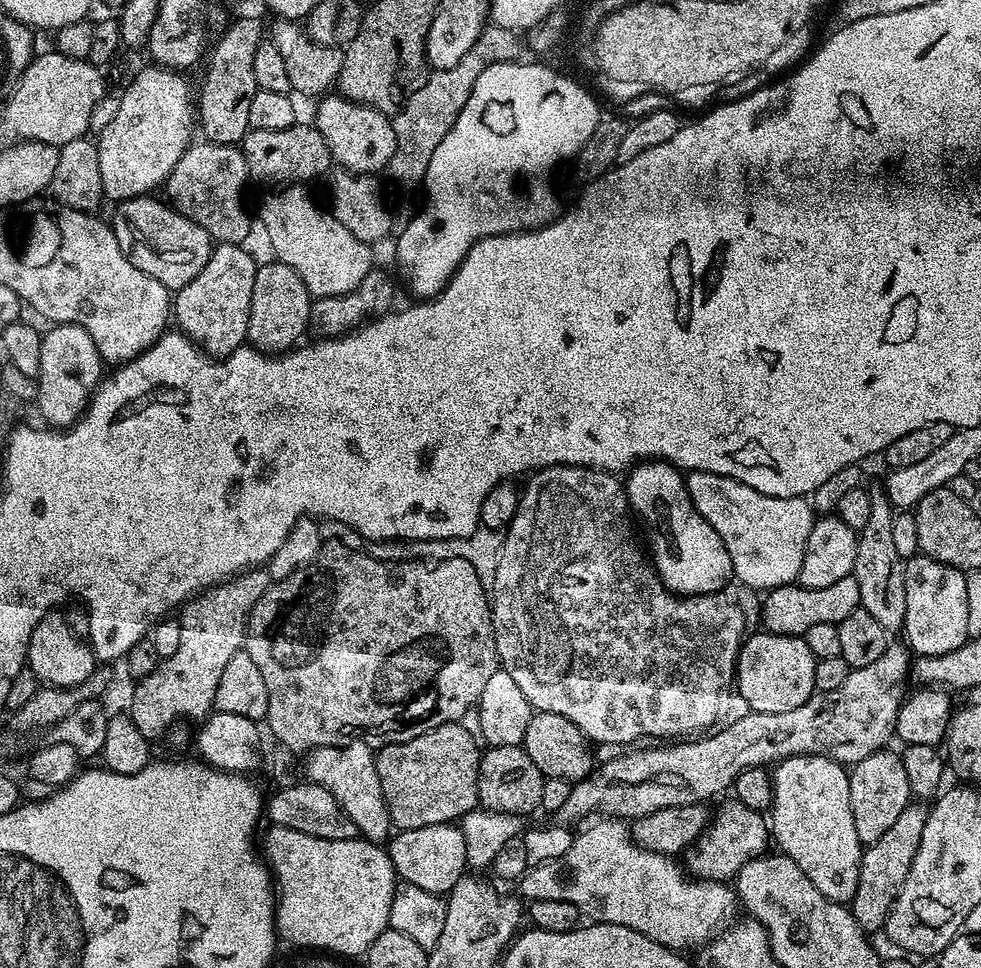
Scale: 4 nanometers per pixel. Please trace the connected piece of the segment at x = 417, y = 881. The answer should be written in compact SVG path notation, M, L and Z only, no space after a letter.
M449 821L418 827L416 830L397 831L389 839L386 851L397 875L405 883L421 886L439 896L451 892L467 869L465 836L459 825Z

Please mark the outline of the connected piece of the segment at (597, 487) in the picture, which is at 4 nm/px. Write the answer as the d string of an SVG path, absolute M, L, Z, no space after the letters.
M551 464L549 468L533 471L527 480L520 505L512 516L512 525L508 533L503 533L498 570L490 589L496 655L503 671L514 678L514 683L522 689L522 694L526 694L536 712L553 712L562 714L562 718L570 718L570 722L574 722L574 726L578 726L578 730L582 730L589 741L597 745L628 744L643 736L684 738L711 729L716 711L720 708L720 698L733 683L740 646L746 636L743 610L734 601L727 600L724 594L682 596L667 588L653 561L646 555L645 549L644 552L640 549L632 533L633 517L630 515L628 494L619 475L604 472L601 468L588 468L584 464Z

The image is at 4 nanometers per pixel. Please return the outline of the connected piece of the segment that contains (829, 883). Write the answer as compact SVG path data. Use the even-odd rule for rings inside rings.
M787 756L771 769L772 806L770 809L770 836L783 855L789 856L835 904L847 905L858 887L862 845L858 830L854 830L854 810L850 810L849 769L828 756Z

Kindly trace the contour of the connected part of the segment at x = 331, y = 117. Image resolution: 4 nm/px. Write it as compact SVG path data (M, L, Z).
M325 94L319 97L314 127L322 134L333 161L343 171L357 174L380 174L394 158L396 139L394 126L385 113L369 104L359 104L343 94Z

